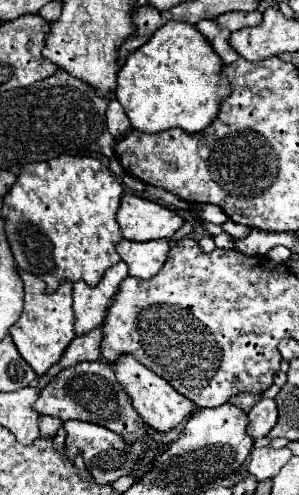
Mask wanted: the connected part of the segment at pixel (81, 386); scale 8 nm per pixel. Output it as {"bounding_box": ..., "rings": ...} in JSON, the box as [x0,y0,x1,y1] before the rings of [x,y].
{"bounding_box":[34,360,190,456],"rings":[[[104,360],[82,362],[82,364],[76,364],[76,366],[64,368],[50,384],[46,384],[46,388],[42,388],[40,398],[34,402],[34,410],[40,412],[40,414],[46,414],[46,416],[56,416],[62,422],[84,420],[84,422],[104,426],[104,428],[116,432],[118,436],[122,436],[122,440],[126,440],[126,444],[142,442],[144,444],[144,454],[150,448],[154,448],[156,456],[160,456],[166,450],[166,444],[174,442],[180,436],[190,418],[190,416],[186,417],[178,427],[166,432],[162,442],[156,442],[150,434],[150,426],[142,422],[142,418],[138,416],[138,412],[130,404],[130,396],[126,396],[126,390],[118,384],[118,380],[114,376],[114,370]]]}

